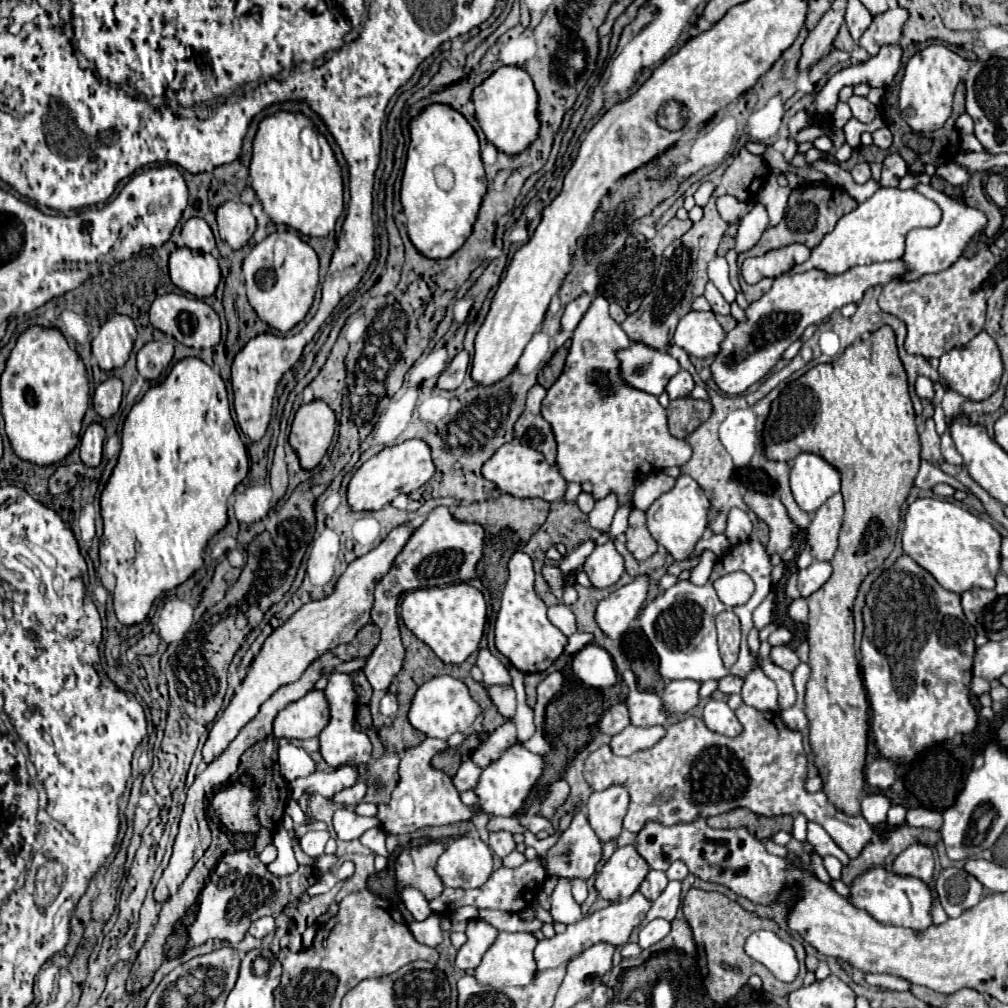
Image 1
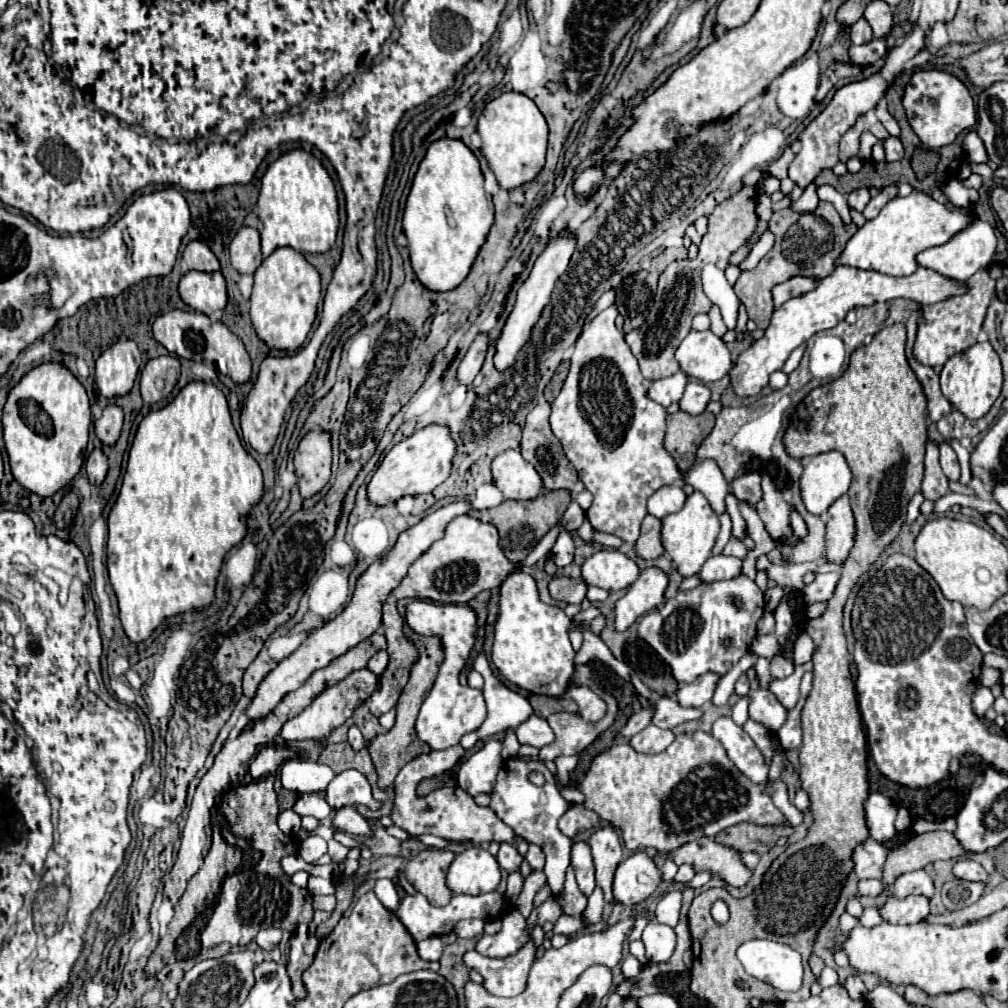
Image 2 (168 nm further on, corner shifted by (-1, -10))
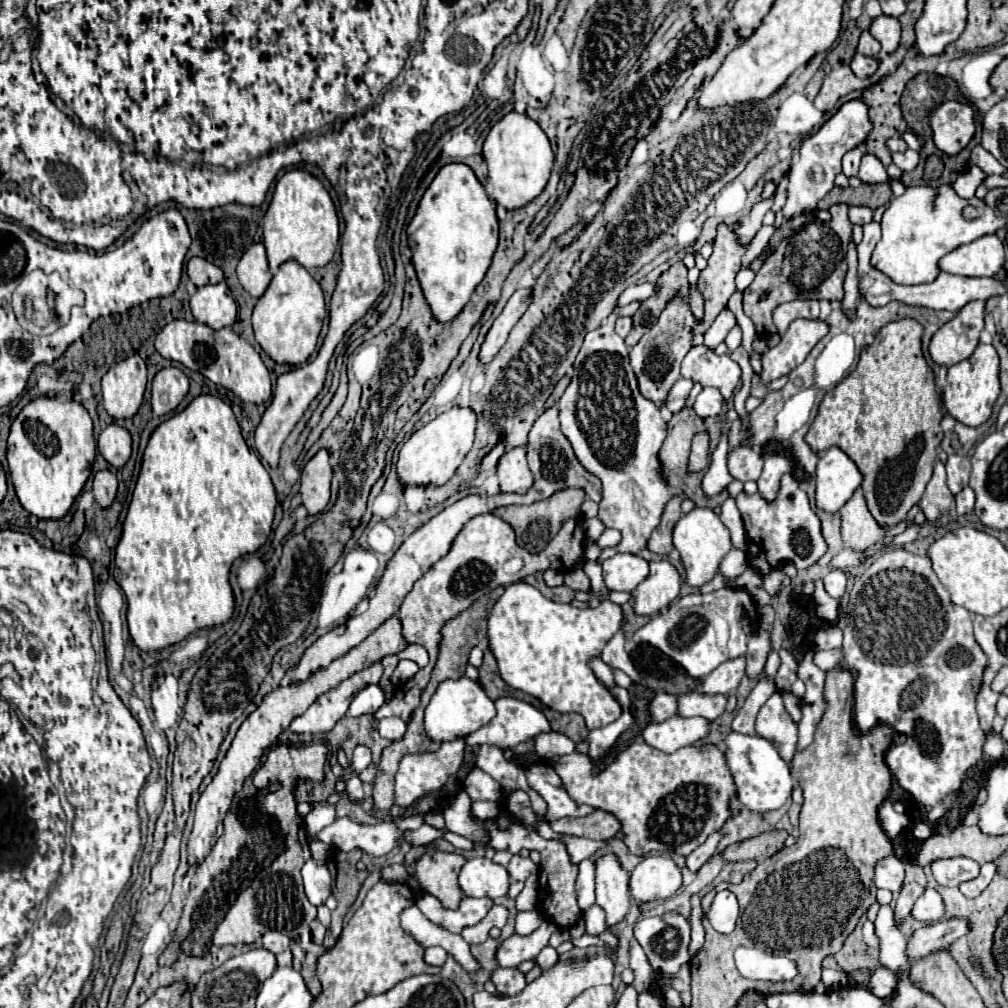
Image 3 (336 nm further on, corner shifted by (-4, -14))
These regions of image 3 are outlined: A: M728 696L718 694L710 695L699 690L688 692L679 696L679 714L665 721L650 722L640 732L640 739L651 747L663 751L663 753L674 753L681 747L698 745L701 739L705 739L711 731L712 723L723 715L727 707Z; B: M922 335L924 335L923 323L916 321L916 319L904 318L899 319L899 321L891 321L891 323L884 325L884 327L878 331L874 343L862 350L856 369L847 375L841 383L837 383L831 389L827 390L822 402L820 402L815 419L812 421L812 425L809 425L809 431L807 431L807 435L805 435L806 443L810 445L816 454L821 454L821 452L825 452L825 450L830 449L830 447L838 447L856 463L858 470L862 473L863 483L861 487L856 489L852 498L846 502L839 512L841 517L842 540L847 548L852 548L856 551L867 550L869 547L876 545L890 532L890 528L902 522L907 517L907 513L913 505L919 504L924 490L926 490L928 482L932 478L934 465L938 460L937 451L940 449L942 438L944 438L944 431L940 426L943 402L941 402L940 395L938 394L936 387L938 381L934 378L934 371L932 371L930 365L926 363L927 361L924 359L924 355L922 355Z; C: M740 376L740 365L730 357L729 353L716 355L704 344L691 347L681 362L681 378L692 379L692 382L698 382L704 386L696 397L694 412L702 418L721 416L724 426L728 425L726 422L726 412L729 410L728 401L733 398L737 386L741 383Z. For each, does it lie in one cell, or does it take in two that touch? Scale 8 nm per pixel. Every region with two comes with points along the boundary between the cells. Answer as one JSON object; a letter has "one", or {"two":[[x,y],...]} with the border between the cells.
{"A":{"two":[[678,714],[684,716],[699,715],[712,722]]},"B":{"two":[[861,487],[867,508],[872,516],[881,525],[891,527]]},"C":{"two":[[704,386],[715,386],[720,392],[724,401],[720,411],[721,415]]}}

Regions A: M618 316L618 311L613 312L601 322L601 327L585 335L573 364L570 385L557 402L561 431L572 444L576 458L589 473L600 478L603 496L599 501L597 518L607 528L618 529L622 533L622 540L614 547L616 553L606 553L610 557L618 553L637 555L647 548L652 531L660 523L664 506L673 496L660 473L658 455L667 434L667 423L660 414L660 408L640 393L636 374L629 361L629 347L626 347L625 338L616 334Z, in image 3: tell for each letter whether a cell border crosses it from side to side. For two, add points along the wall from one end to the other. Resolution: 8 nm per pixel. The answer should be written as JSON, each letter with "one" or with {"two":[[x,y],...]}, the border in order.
{"A":"one"}

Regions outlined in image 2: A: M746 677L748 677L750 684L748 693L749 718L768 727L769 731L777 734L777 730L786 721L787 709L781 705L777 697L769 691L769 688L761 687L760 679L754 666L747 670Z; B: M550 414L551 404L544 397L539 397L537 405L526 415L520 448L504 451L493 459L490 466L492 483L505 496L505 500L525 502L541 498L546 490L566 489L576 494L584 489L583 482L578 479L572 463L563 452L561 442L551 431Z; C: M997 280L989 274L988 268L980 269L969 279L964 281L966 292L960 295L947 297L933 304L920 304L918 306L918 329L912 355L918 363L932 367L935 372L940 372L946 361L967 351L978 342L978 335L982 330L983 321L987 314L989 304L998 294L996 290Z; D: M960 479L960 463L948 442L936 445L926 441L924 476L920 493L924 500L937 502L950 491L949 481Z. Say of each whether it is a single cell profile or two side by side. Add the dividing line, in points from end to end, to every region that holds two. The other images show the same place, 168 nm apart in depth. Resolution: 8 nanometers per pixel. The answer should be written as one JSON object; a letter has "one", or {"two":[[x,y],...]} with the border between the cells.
{"A":"one","B":{"two":[[520,448],[522,456],[532,465],[546,489]]},"C":"one","D":{"two":[[938,445],[939,465],[949,480]]}}

